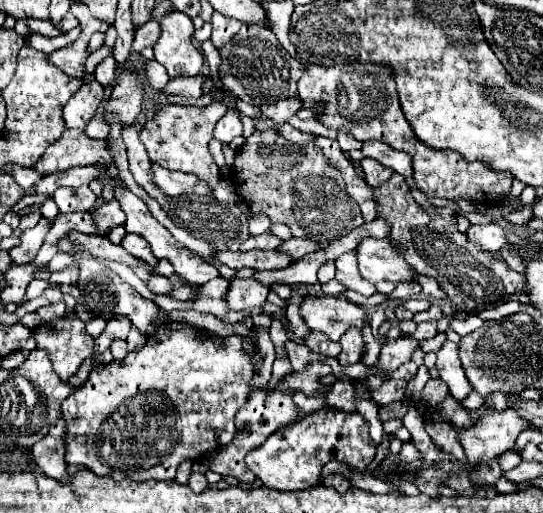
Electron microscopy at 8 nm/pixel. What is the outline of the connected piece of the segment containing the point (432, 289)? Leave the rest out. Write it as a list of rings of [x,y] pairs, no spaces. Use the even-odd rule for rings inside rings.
[[[416,273],[416,283],[420,283],[422,293],[426,293],[426,295],[430,295],[430,297],[434,297],[434,299],[446,299],[446,295],[444,295],[444,291],[438,287],[436,279],[430,279],[430,277],[420,277],[420,275]]]

